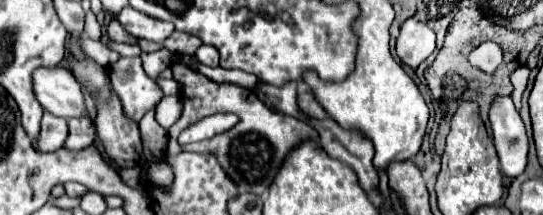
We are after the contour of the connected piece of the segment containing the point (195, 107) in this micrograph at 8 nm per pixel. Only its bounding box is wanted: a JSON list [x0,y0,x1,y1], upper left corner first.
[167,63,317,195]

